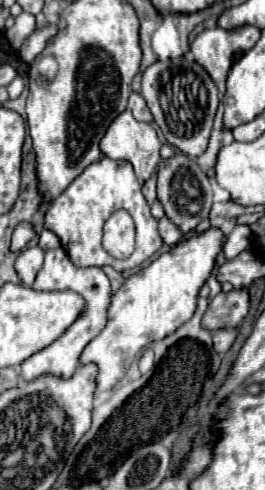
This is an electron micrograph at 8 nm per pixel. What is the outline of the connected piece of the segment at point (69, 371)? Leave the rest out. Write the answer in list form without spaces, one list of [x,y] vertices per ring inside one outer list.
[[[66,257],[62,259],[54,259],[54,261],[44,261],[44,267],[40,269],[34,285],[34,289],[38,291],[62,291],[62,289],[70,289],[76,291],[78,295],[82,295],[86,299],[86,307],[84,313],[80,315],[80,319],[68,327],[68,331],[58,337],[52,345],[48,345],[46,349],[34,353],[32,357],[28,357],[22,365],[20,365],[20,377],[24,381],[34,381],[40,375],[56,375],[62,379],[70,379],[74,375],[74,371],[78,369],[78,359],[82,349],[102,331],[102,327],[106,325],[106,311],[110,307],[110,297],[112,297],[112,289],[110,289],[110,281],[106,277],[106,273],[100,267],[86,267],[80,269],[74,263],[70,263]]]

